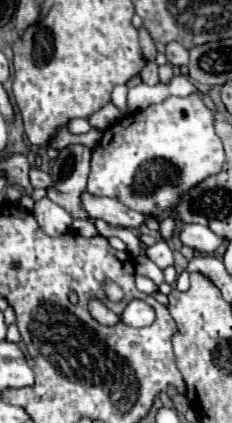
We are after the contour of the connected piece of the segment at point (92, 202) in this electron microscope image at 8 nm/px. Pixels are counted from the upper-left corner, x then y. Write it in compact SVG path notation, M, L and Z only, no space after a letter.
M83 195L83 207L95 219L107 221L111 227L127 227L139 229L145 225L145 215L123 207L117 199L99 199L95 195Z

